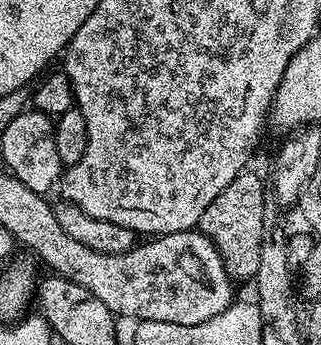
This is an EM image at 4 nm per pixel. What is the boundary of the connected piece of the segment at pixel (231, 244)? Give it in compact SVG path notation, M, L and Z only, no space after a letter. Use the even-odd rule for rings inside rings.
M250 173L238 174L236 180L232 180L232 184L228 184L228 188L224 188L224 192L216 196L216 200L212 200L208 208L204 208L204 216L200 223L202 233L210 237L224 260L224 268L234 280L253 279L257 275L260 268L262 237L266 234L268 186Z

